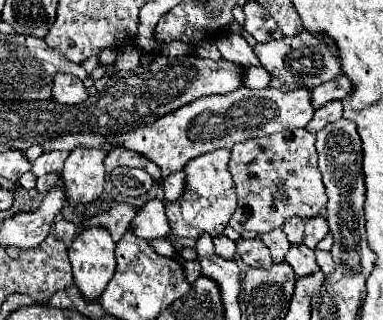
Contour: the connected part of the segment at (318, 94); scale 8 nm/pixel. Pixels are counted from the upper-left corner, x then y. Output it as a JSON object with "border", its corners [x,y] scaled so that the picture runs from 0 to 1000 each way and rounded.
{"border":[[[880,238],[828,275],[812,281],[812,300],[817,300],[817,331],[822,338],[838,338],[843,325],[864,319],[864,313],[896,313],[916,281],[916,263],[911,263],[911,244],[901,238]]]}

